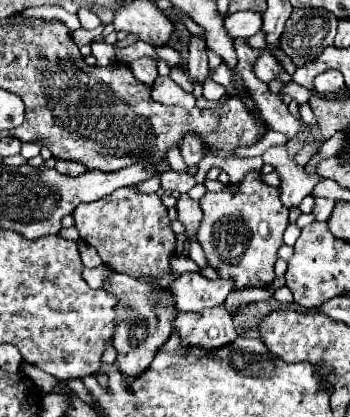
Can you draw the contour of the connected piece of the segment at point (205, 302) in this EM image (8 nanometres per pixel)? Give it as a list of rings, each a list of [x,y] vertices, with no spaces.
[[[185,272],[179,282],[173,282],[171,292],[175,296],[175,304],[179,310],[203,310],[217,304],[223,304],[227,294],[233,290],[233,280],[223,280],[221,284],[211,284],[209,278]]]

